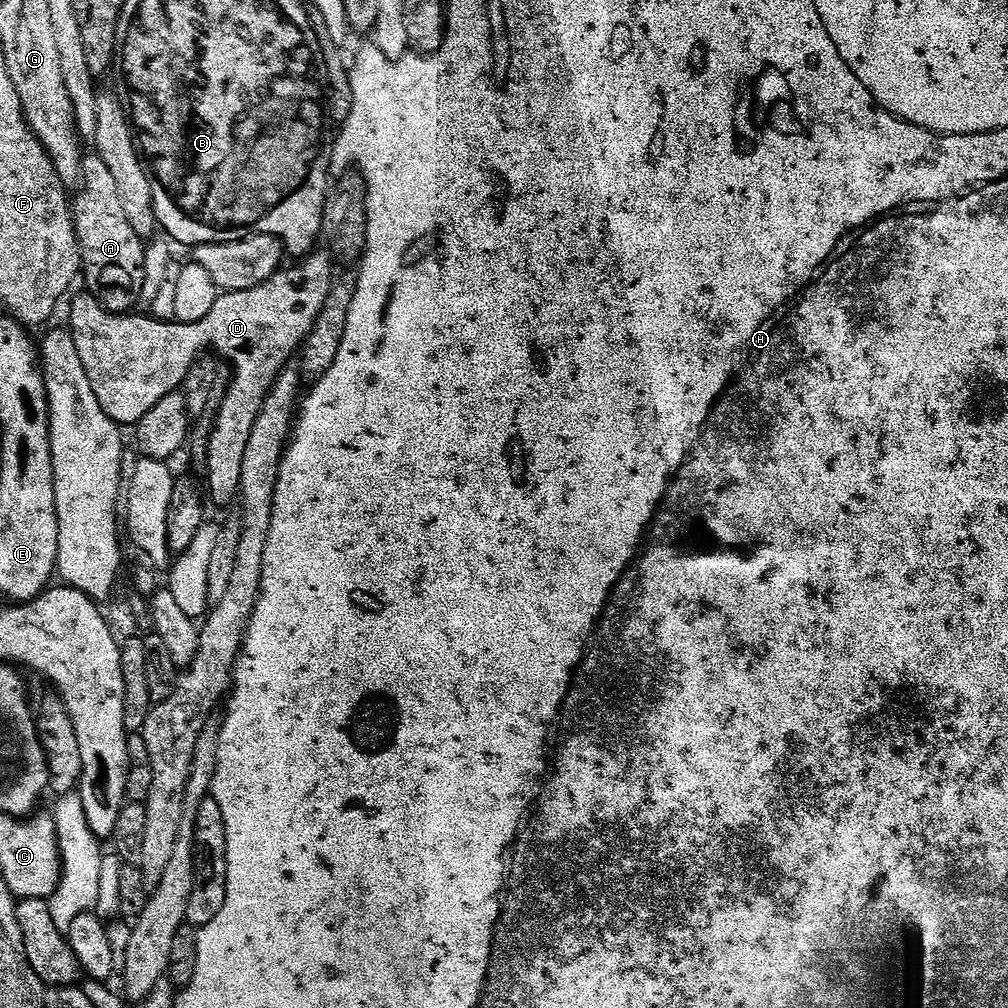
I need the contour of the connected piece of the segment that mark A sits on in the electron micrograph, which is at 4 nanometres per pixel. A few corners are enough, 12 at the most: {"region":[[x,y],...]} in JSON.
{"region":[[85,155],[74,196],[82,280],[106,310],[131,313],[145,241],[110,166]]}

